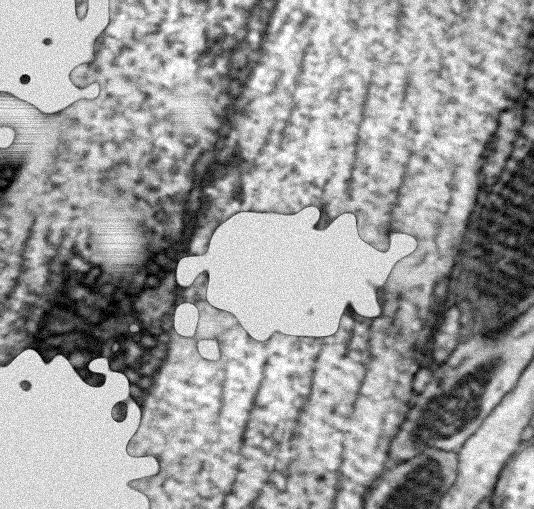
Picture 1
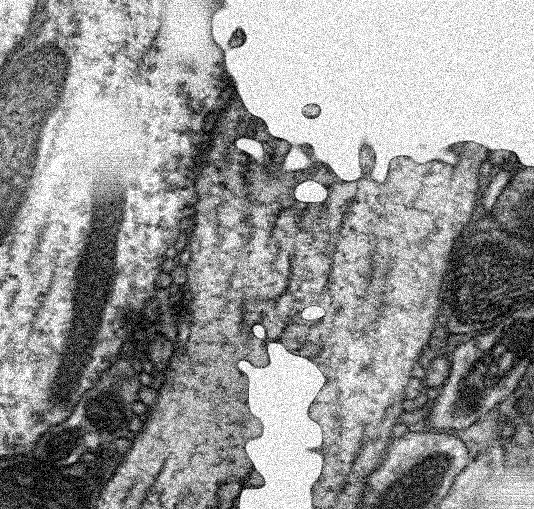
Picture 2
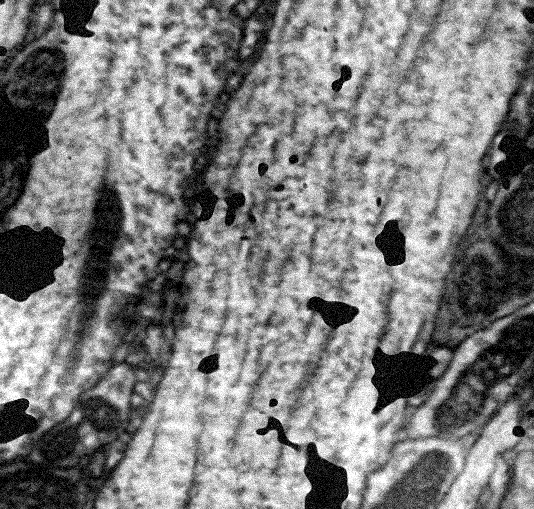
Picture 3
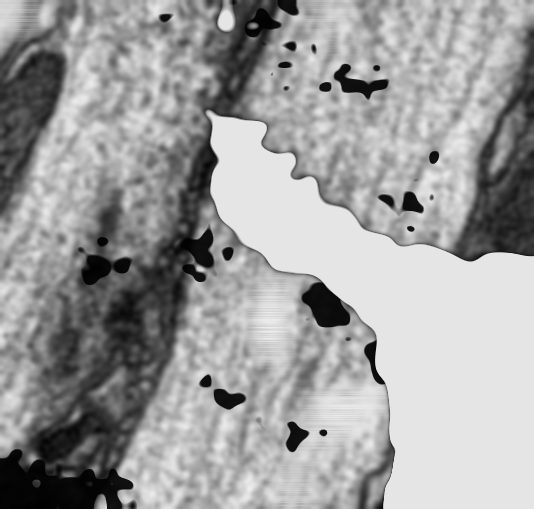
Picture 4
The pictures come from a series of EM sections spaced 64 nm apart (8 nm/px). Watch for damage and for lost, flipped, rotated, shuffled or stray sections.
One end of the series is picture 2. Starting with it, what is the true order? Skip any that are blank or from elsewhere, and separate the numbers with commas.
2, 3, 4, 1

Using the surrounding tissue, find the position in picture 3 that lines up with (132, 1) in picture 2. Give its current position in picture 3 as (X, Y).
(132, 1)

